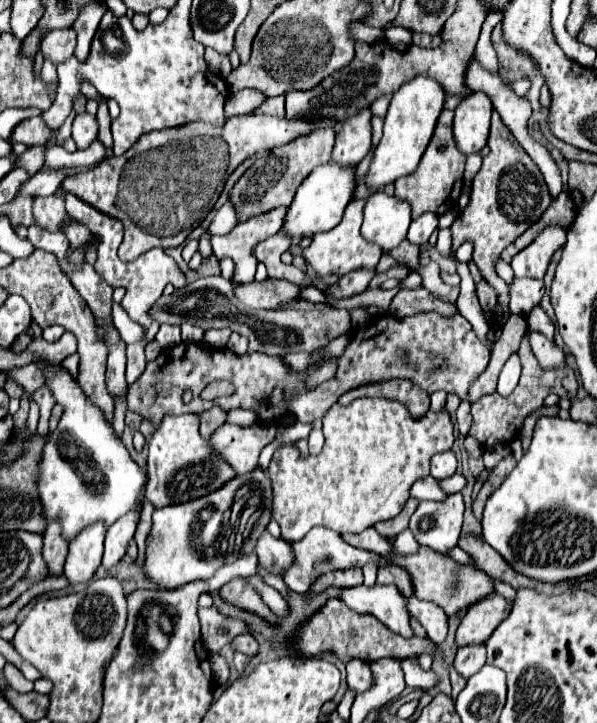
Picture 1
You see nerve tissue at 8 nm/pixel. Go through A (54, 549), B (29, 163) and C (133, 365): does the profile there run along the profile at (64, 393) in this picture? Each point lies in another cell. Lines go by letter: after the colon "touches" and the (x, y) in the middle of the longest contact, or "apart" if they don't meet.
A: touches (60, 527)
B: apart
C: apart

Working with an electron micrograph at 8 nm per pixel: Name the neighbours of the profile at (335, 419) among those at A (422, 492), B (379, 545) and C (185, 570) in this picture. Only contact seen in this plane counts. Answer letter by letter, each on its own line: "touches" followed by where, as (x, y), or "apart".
A: touches (415, 481)
B: touches (357, 532)
C: touches (271, 493)

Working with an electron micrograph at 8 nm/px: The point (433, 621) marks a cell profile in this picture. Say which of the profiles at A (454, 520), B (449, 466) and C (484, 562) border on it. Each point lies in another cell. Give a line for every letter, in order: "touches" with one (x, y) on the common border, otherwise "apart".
A: apart
B: apart
C: apart

